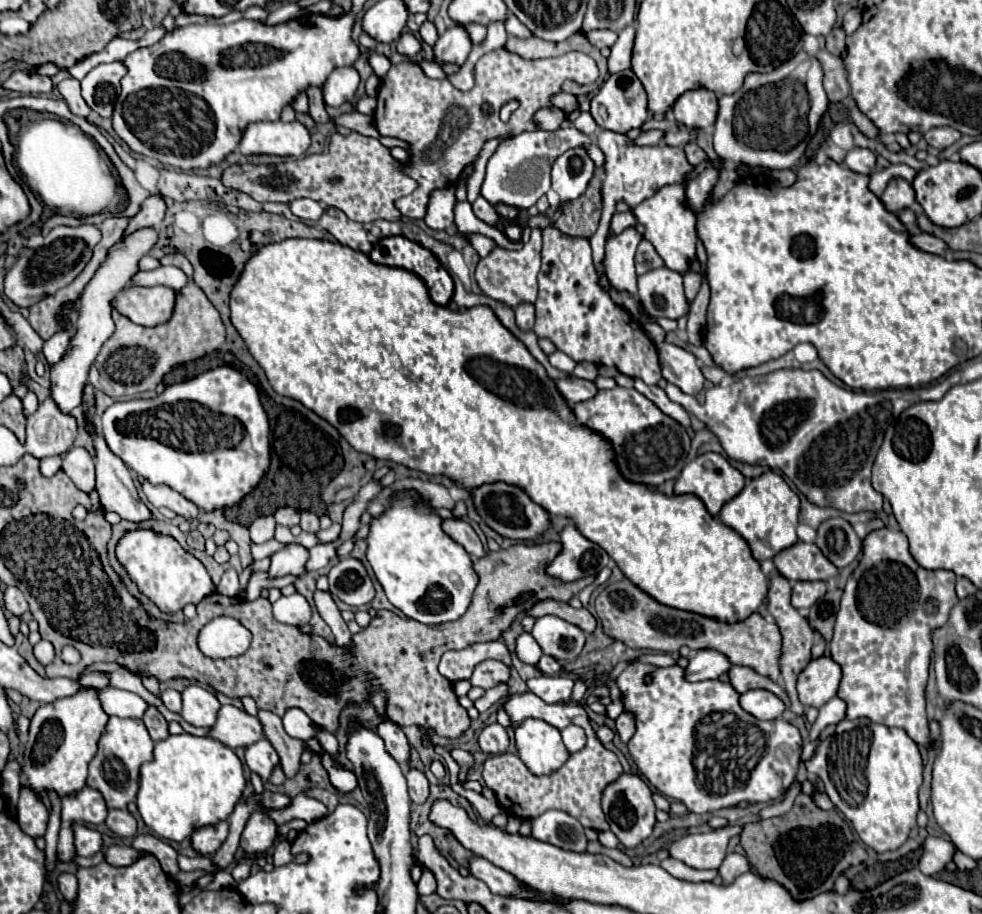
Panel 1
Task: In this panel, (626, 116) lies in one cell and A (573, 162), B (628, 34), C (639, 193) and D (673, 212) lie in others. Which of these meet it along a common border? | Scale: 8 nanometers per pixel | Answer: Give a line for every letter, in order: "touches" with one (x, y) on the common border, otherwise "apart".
A: apart
B: touches (620, 71)
C: touches (614, 131)
D: apart

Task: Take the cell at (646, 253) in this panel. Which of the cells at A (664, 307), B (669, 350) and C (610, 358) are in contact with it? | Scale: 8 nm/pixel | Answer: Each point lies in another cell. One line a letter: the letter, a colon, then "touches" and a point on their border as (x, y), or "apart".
A: touches (650, 270)
B: apart
C: apart

